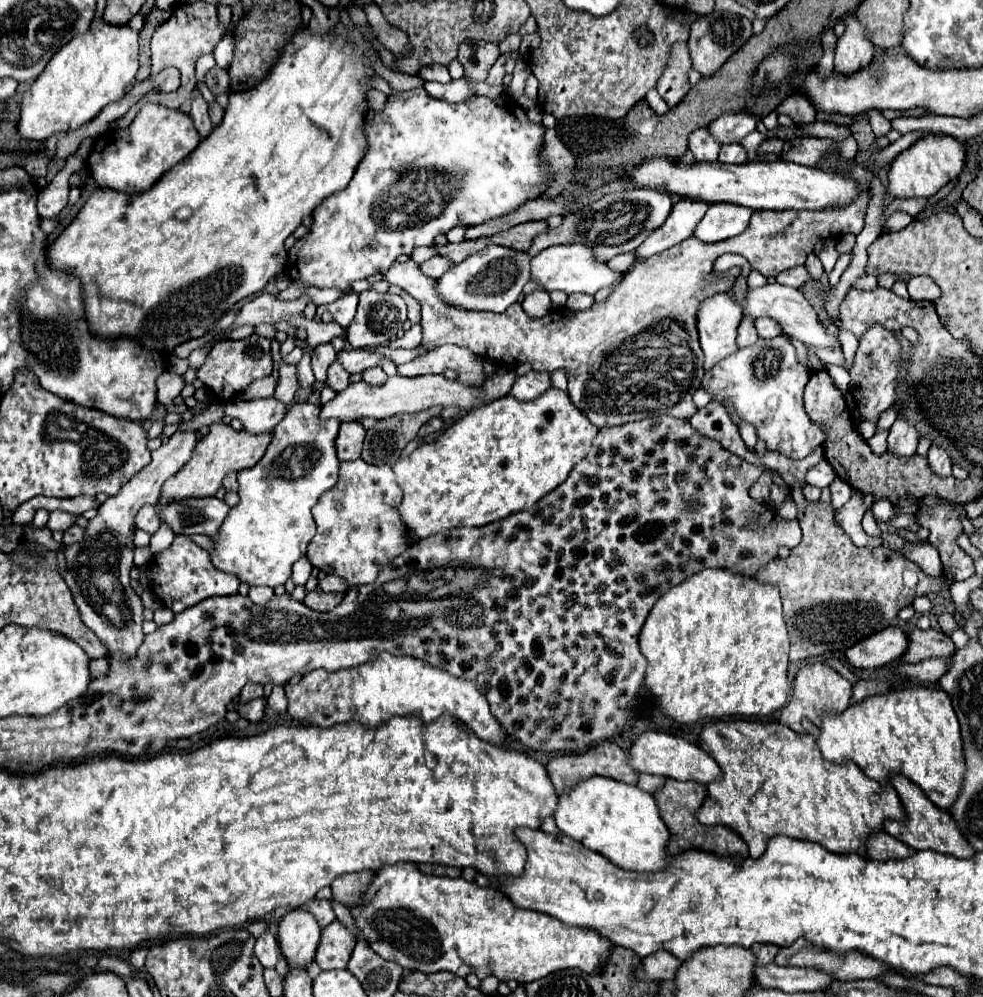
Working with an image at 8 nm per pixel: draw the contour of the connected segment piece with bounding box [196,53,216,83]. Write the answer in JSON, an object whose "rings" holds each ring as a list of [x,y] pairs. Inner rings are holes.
{"rings":[[[204,53],[204,55],[198,59],[198,63],[196,63],[196,77],[198,77],[200,83],[204,81],[204,75],[206,75],[214,65],[216,65],[216,61],[214,61],[212,53]]]}

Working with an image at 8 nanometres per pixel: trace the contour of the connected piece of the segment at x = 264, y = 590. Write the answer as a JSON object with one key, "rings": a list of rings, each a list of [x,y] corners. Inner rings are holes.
{"rings":[[[258,585],[258,587],[252,587],[248,595],[250,595],[258,605],[264,605],[264,603],[274,595],[274,589],[272,589],[272,587],[266,587],[266,585]]]}

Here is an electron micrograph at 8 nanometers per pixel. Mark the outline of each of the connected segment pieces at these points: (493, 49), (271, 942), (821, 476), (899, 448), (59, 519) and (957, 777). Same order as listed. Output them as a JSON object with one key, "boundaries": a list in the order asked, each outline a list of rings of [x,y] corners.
{"boundaries":[[[[464,41],[458,49],[458,61],[464,65],[466,75],[474,81],[484,81],[498,57],[500,57],[498,43]]],[[[266,931],[266,933],[262,933],[262,935],[256,939],[254,953],[256,953],[258,961],[260,961],[264,967],[274,967],[274,965],[276,965],[276,961],[278,961],[276,937],[274,937],[274,935],[270,935],[268,931]]],[[[820,461],[818,465],[814,465],[806,471],[806,483],[816,485],[820,489],[828,487],[834,481],[834,477],[836,477],[836,473],[834,473],[834,469],[830,469],[828,461]]],[[[900,415],[894,425],[890,427],[888,435],[888,449],[896,455],[912,455],[918,445],[918,431],[914,425],[908,423],[904,415]]],[[[52,511],[50,513],[50,521],[48,521],[48,529],[60,529],[60,531],[66,531],[70,529],[74,523],[76,523],[78,515],[76,513],[68,513],[68,511]]],[[[924,685],[890,689],[888,693],[866,697],[864,701],[850,705],[842,713],[824,713],[818,727],[818,747],[824,759],[834,763],[854,761],[862,771],[866,771],[866,775],[882,783],[888,783],[894,773],[900,773],[914,781],[926,793],[926,797],[942,809],[948,809],[952,801],[956,801],[966,771],[960,725],[952,709],[950,695],[942,689],[930,689]]]]}

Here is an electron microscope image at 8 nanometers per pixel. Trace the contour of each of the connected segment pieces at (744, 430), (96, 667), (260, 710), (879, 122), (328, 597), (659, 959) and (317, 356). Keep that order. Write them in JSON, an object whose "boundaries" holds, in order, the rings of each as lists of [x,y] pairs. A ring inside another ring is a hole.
{"boundaries":[[[[742,419],[742,421],[738,421],[738,429],[740,429],[740,435],[742,435],[746,447],[752,451],[754,445],[756,445],[756,427],[752,423],[748,423],[748,421]]],[[[106,657],[90,661],[90,673],[92,673],[92,677],[96,677],[96,679],[104,677],[104,675],[108,675],[108,671],[110,671],[110,663],[108,663]]],[[[260,697],[260,699],[254,699],[254,701],[250,701],[250,703],[246,703],[246,705],[242,705],[242,703],[238,703],[238,713],[242,715],[242,717],[246,717],[248,721],[260,721],[262,717],[264,717],[264,709],[266,709],[266,697]]],[[[870,109],[868,111],[868,121],[870,121],[870,125],[872,125],[872,131],[876,133],[876,137],[882,137],[882,135],[886,135],[892,127],[890,127],[890,121],[882,115],[882,111],[878,111],[878,109]]],[[[312,589],[308,591],[304,605],[308,605],[314,611],[332,611],[342,599],[344,599],[342,593],[326,593],[322,589]]],[[[658,951],[652,953],[650,957],[642,959],[642,965],[638,965],[634,977],[638,977],[638,981],[664,981],[664,979],[674,979],[674,973],[678,969],[680,961],[666,951]]],[[[330,343],[318,345],[314,349],[314,353],[312,353],[312,371],[314,371],[316,381],[320,381],[320,383],[326,381],[326,371],[328,371],[328,367],[334,359],[336,359],[336,351]]]]}

